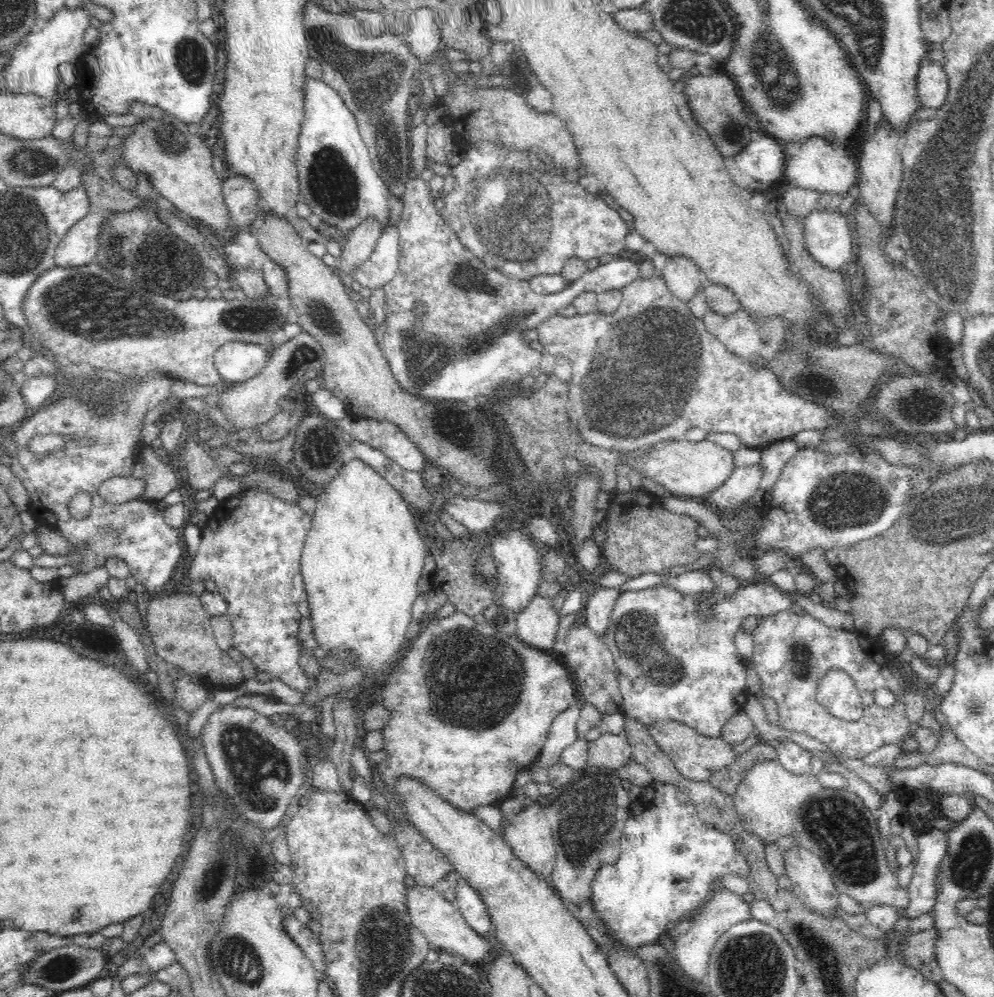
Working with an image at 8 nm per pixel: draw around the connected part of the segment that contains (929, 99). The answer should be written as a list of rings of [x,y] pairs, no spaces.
[[[924,58],[916,73],[916,88],[921,106],[939,109],[949,91],[947,73],[942,66],[930,64],[930,61]]]

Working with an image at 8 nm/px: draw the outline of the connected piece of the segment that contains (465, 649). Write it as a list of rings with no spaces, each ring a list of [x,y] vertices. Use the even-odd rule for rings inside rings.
[[[455,611],[448,617],[437,617],[429,623],[422,626],[422,632],[408,642],[400,661],[396,662],[385,679],[385,687],[377,693],[377,700],[390,711],[388,724],[381,728],[384,735],[384,752],[387,753],[385,761],[377,764],[380,780],[386,784],[389,794],[397,800],[399,796],[395,792],[391,792],[393,784],[398,777],[414,777],[424,785],[428,785],[432,791],[436,791],[442,799],[447,800],[458,810],[472,813],[478,806],[484,804],[499,805],[503,800],[510,798],[515,789],[514,781],[516,775],[527,769],[536,760],[536,757],[542,752],[547,738],[552,721],[568,707],[577,704],[577,691],[574,690],[573,678],[566,670],[563,664],[557,660],[551,652],[547,653],[540,651],[537,648],[528,646],[525,642],[520,641],[516,635],[510,636],[496,630],[495,627],[478,624],[473,616],[468,616],[464,612]]]

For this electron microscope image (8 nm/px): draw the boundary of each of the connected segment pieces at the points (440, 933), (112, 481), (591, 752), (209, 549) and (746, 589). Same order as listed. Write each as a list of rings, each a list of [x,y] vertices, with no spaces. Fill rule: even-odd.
[[[415,884],[406,894],[406,904],[411,915],[411,922],[418,928],[431,944],[431,948],[447,952],[454,956],[462,956],[468,964],[484,962],[492,956],[492,944],[478,935],[466,923],[462,912],[454,902],[445,900],[435,888],[427,888]]]
[[[132,474],[129,476],[112,476],[104,480],[96,494],[99,499],[108,504],[118,505],[134,500],[143,493],[145,480],[136,478]]]
[[[602,733],[588,744],[588,765],[612,770],[633,763],[632,747],[623,734]]]
[[[246,488],[237,495],[228,497],[226,500],[221,502],[220,506],[208,517],[207,523],[201,528],[202,538],[198,546],[198,552],[196,552],[196,556],[192,557],[192,562],[190,562],[190,567],[188,568],[185,577],[186,582],[190,582],[192,580],[213,580],[216,583],[220,594],[229,604],[227,614],[230,615],[232,621],[232,640],[234,647],[241,651],[244,656],[248,657],[253,662],[257,670],[270,673],[272,678],[283,682],[285,685],[288,685],[302,693],[306,692],[306,690],[309,690],[310,688],[314,688],[317,684],[316,678],[310,678],[307,676],[307,674],[303,671],[303,668],[300,666],[299,661],[301,649],[297,639],[299,622],[302,618],[298,611],[298,604],[300,604],[300,601],[307,600],[305,584],[303,576],[301,575],[300,559],[304,548],[305,538],[312,526],[312,518],[313,516],[308,516],[308,514],[306,514],[306,512],[304,512],[298,504],[285,502],[272,494],[272,491],[268,491],[266,489],[256,490]]]
[[[762,579],[758,583],[744,583],[742,584],[730,597],[730,599],[724,599],[722,601],[716,599],[713,603],[709,604],[709,615],[702,615],[700,611],[700,596],[702,593],[696,593],[687,595],[676,591],[676,589],[668,585],[660,585],[656,588],[647,588],[646,590],[626,590],[621,591],[620,596],[614,604],[612,614],[610,616],[610,624],[606,634],[603,634],[602,640],[609,646],[609,650],[612,652],[615,667],[616,676],[619,682],[619,689],[621,695],[623,696],[623,710],[630,717],[638,720],[643,725],[648,726],[652,722],[662,722],[662,720],[673,720],[674,722],[679,722],[680,724],[685,724],[694,730],[697,730],[700,734],[704,736],[719,737],[722,727],[728,722],[731,716],[736,713],[745,710],[745,704],[748,699],[751,698],[751,691],[748,687],[748,680],[751,680],[751,676],[747,674],[746,669],[748,665],[746,660],[739,654],[737,646],[735,645],[735,634],[738,629],[742,627],[742,620],[747,616],[755,615],[760,616],[772,616],[772,614],[778,614],[778,612],[788,611],[790,605],[796,601],[797,592],[784,592],[781,591],[770,582],[768,579]]]

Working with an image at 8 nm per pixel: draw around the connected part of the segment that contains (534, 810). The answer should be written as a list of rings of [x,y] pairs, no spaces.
[[[534,801],[515,812],[500,835],[505,844],[512,848],[516,858],[524,862],[535,874],[546,880],[552,875],[556,865],[557,850],[551,824],[542,804]]]

